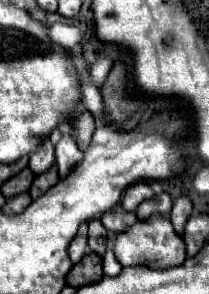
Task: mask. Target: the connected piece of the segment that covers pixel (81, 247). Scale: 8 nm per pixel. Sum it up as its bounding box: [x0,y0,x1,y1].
[69,223,87,263]

